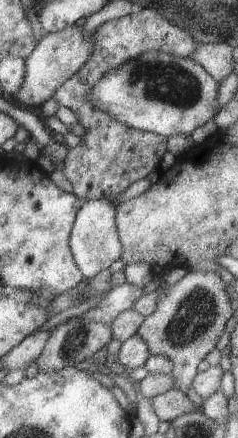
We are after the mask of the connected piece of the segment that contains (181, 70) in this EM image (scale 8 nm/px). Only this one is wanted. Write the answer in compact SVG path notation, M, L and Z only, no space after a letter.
M145 51L103 74L99 82L90 88L88 101L132 129L160 134L167 139L173 134L189 136L195 128L215 117L220 108L217 103L217 88L218 82L193 59L174 57L159 51Z

